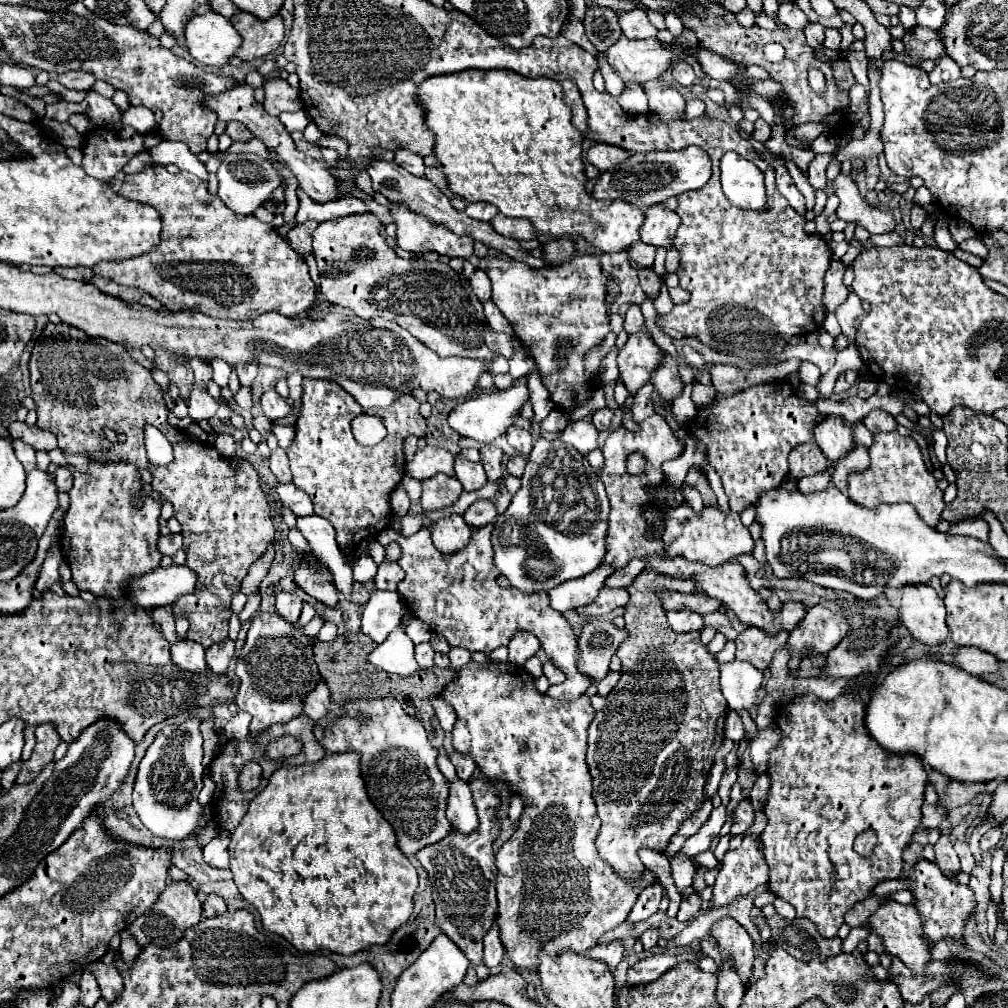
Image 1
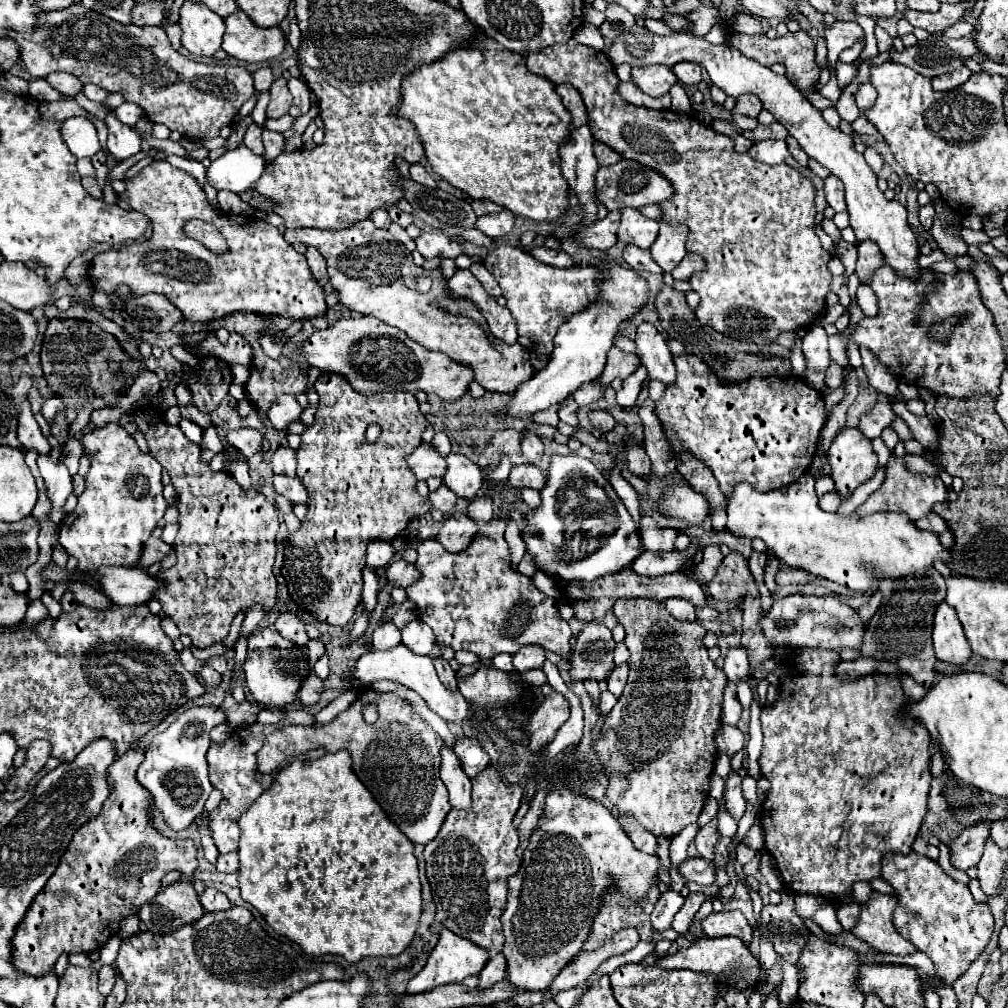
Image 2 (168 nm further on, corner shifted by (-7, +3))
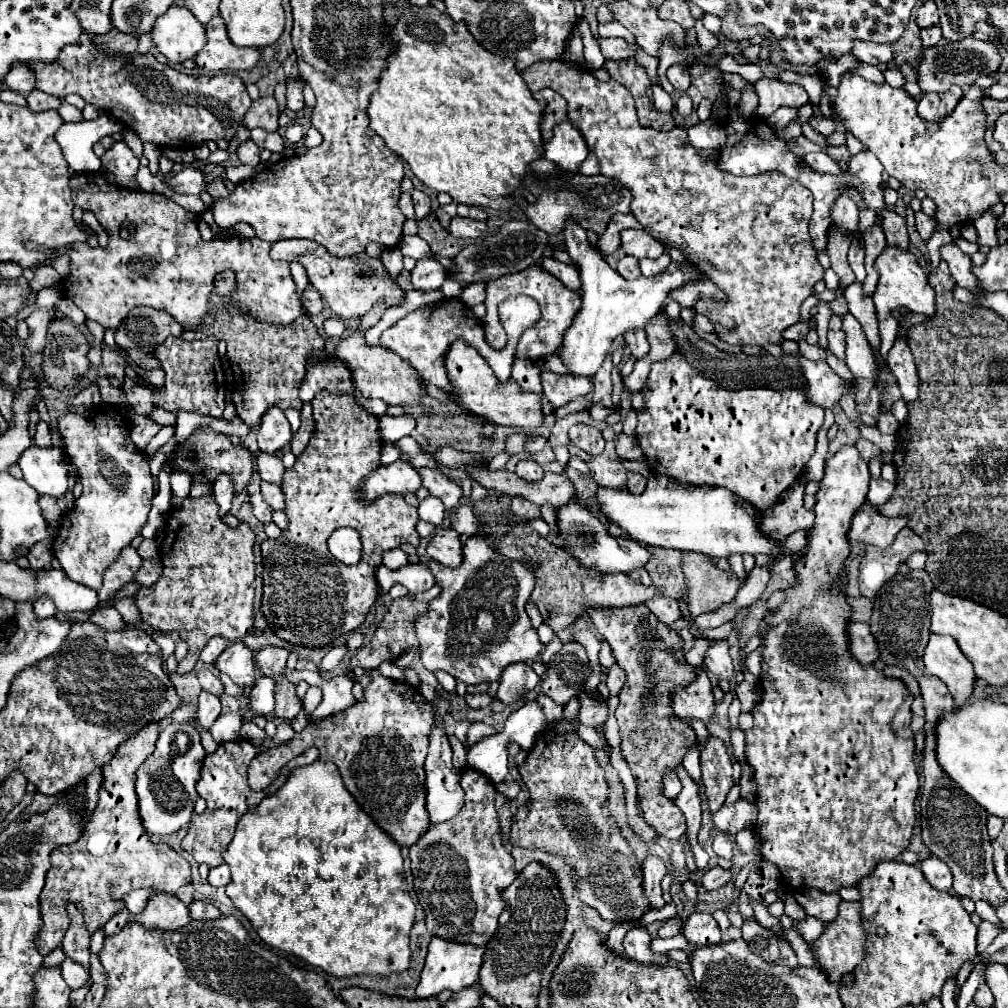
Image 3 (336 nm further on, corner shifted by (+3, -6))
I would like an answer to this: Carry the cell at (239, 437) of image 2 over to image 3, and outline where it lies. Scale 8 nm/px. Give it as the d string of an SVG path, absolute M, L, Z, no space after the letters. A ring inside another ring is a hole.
M197 428L185 442L179 442L175 446L171 456L167 458L167 470L169 472L187 472L187 474L191 474L193 482L203 482L203 484L213 484L219 474L227 474L233 480L233 490L237 496L245 490L245 486L251 480L251 452L243 446L233 446L229 436L215 434L209 428L203 428L203 430Z

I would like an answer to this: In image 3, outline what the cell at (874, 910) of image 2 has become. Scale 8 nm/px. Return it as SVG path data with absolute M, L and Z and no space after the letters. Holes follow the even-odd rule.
M845 902L839 904L839 914L833 922L825 924L825 930L821 936L809 944L809 950L813 952L815 960L819 962L819 968L827 974L829 982L841 980L841 976L849 974L865 956L865 932L861 926L861 904L859 902Z

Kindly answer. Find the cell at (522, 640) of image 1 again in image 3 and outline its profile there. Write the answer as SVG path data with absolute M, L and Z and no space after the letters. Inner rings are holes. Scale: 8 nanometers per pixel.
M517 662L503 672L497 700L501 700L503 704L513 704L517 698L531 692L537 684L539 676L533 672L533 668L525 662Z

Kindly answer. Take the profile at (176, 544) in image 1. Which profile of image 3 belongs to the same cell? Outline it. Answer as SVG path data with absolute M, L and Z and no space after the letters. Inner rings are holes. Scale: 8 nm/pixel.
M127 546L121 552L121 556L113 562L113 566L109 566L109 570L103 574L103 586L97 590L97 596L103 602L107 602L113 592L117 592L121 586L133 580L133 576L141 568L141 562L143 560L137 554L137 550L133 546Z

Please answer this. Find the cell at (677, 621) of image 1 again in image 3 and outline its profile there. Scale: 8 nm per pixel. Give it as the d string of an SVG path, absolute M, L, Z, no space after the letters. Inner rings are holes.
M655 596L651 598L649 602L645 602L645 606L649 608L651 614L655 614L663 624L671 626L675 620L681 618L681 610L679 610L679 604L677 600L673 598L667 598L667 596Z

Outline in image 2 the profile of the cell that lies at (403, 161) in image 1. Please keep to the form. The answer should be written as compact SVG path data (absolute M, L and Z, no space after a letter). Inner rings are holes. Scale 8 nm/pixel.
M421 163L411 165L411 167L409 167L409 175L411 175L413 181L417 181L417 183L421 183L421 185L425 185L425 187L437 187L435 179L427 173L427 169L425 169Z

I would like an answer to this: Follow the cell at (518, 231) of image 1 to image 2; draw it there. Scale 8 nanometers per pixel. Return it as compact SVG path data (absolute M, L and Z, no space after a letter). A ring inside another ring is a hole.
M503 209L501 213L491 213L491 215L479 217L475 227L481 233L497 239L497 237L503 237L505 233L509 233L515 227L515 215L511 211L507 211L507 209Z

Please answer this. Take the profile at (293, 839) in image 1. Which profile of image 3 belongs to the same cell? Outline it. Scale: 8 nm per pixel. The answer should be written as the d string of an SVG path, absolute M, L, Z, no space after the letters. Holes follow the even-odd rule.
M313 762L303 768L295 768L289 776L289 780L279 788L277 794L265 798L253 814L245 814L241 822L237 824L237 832L231 840L231 844L225 850L225 862L231 866L231 882L227 886L227 896L233 900L235 908L251 922L259 938L269 944L271 948L277 948L281 952L293 954L311 966L317 966L333 976L353 976L353 974L379 974L387 976L393 972L403 972L409 966L409 930L415 920L415 904L407 892L405 884L405 872L403 872L403 856L399 852L399 846L381 830L355 802L355 798L347 792L343 786L341 774L335 764L331 762Z

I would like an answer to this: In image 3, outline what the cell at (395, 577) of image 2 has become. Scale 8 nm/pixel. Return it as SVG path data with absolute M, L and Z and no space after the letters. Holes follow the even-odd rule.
M407 564L393 572L393 584L395 582L403 584L409 594L417 594L429 590L435 584L435 578L425 564Z

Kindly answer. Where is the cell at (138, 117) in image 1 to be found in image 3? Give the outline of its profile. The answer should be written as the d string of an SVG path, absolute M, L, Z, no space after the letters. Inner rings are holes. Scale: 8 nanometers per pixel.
M103 114L97 120L63 122L55 138L71 170L97 172L101 168L101 161L93 153L93 144L99 142L103 136L111 136L117 132L123 132L123 124Z

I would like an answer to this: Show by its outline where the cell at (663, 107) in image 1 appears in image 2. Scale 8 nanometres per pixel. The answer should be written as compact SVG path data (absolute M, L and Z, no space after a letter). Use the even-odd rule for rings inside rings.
M651 65L651 67L639 67L633 69L633 83L651 97L663 97L669 93L671 85L677 81L671 67L665 65Z

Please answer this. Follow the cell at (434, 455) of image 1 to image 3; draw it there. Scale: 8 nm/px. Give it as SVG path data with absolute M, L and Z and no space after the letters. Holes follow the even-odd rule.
M397 460L389 466L379 466L375 472L369 474L369 478L365 478L365 482L361 482L361 486L357 488L357 500L363 502L375 502L377 496L385 496L385 494L409 494L415 492L421 486L421 476L417 474L417 470L403 462Z

